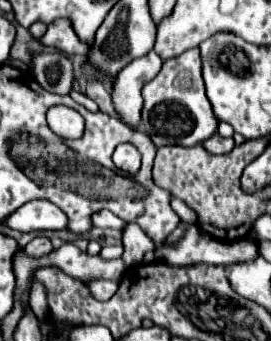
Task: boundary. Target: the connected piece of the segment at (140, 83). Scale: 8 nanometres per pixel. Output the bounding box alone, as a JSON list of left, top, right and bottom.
[111,52,163,126]

